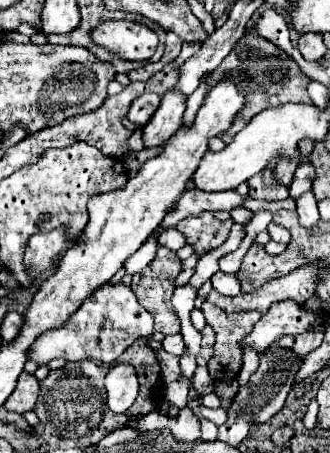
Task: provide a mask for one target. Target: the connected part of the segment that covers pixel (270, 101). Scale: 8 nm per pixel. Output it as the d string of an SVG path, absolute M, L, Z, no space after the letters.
M244 35L238 41L238 45L230 53L230 57L226 57L226 61L222 61L222 67L218 67L214 73L210 73L208 89L212 89L222 79L234 79L236 87L248 97L248 103L244 103L244 107L234 117L232 127L218 135L224 143L230 143L234 133L238 133L238 129L242 129L242 125L246 125L262 109L278 107L284 103L312 103L312 99L306 91L310 77L300 71L300 67L296 65L296 61L290 55L286 55L280 47L276 47L274 43L270 43L268 39L264 39L260 35Z

